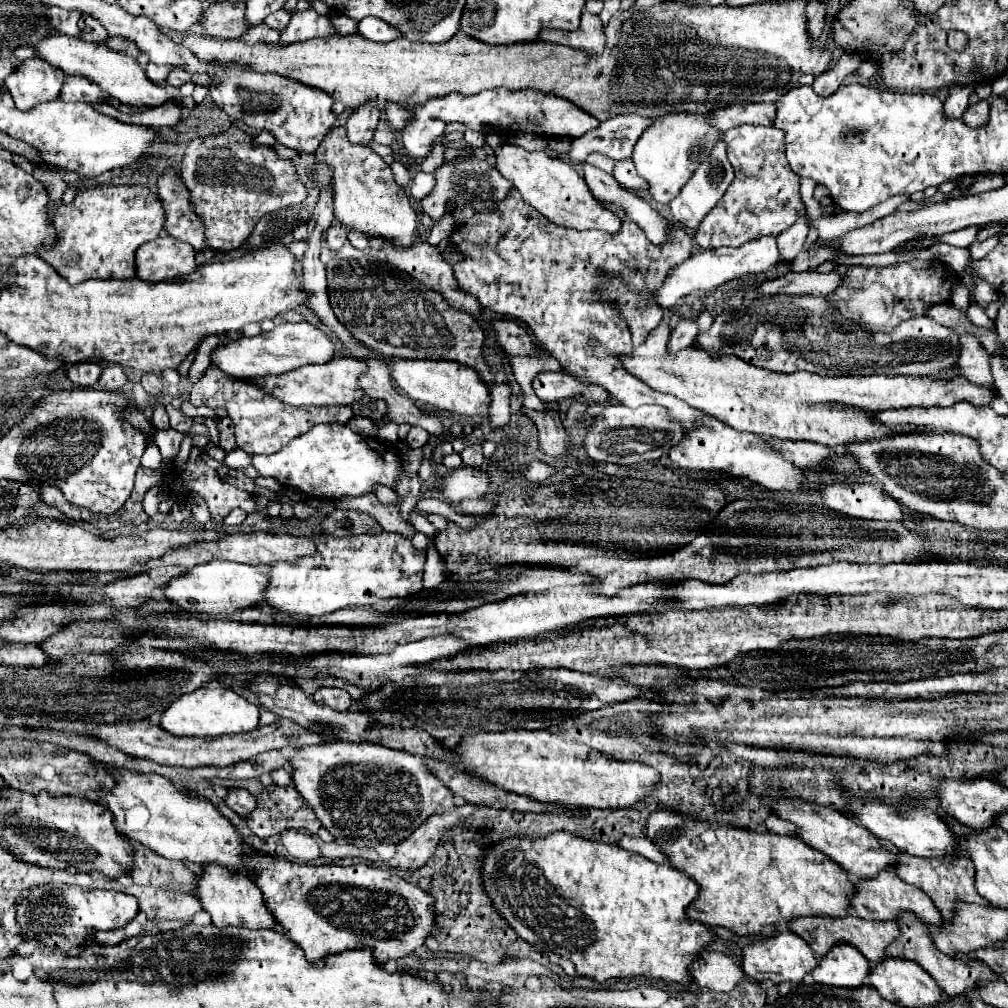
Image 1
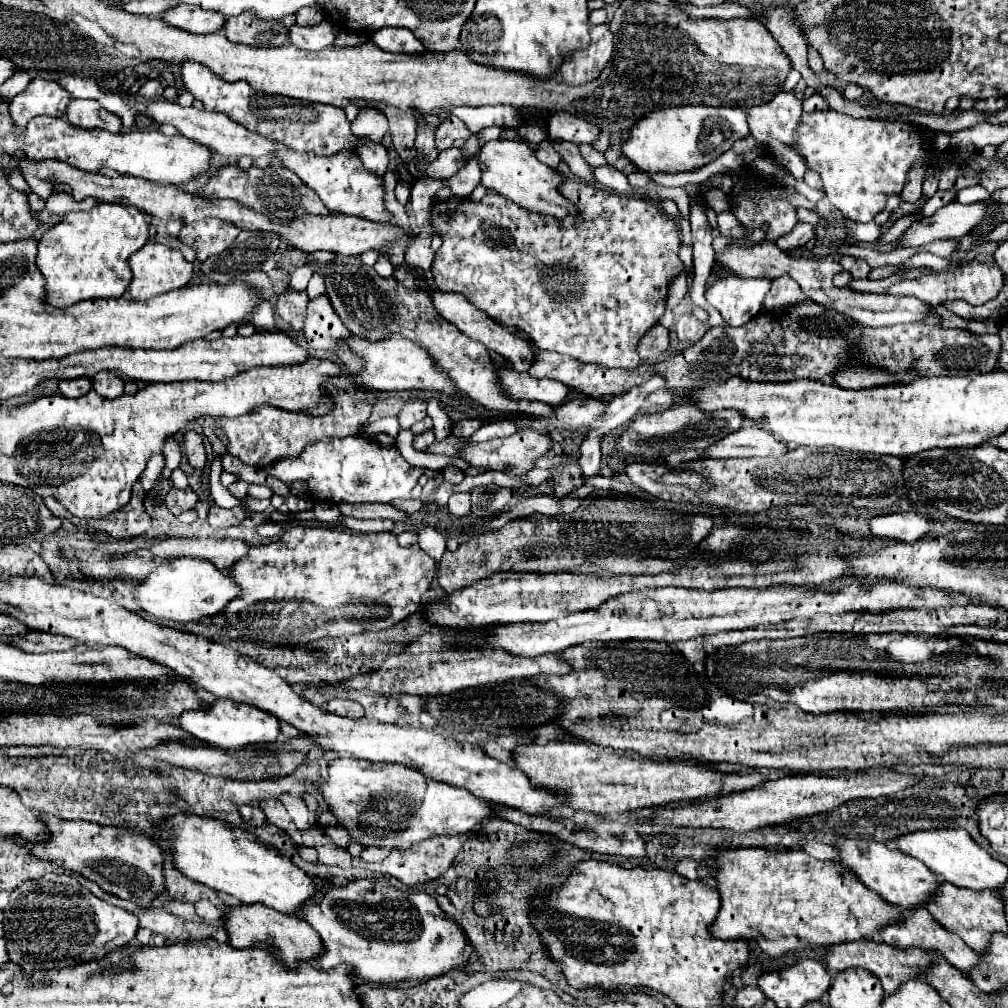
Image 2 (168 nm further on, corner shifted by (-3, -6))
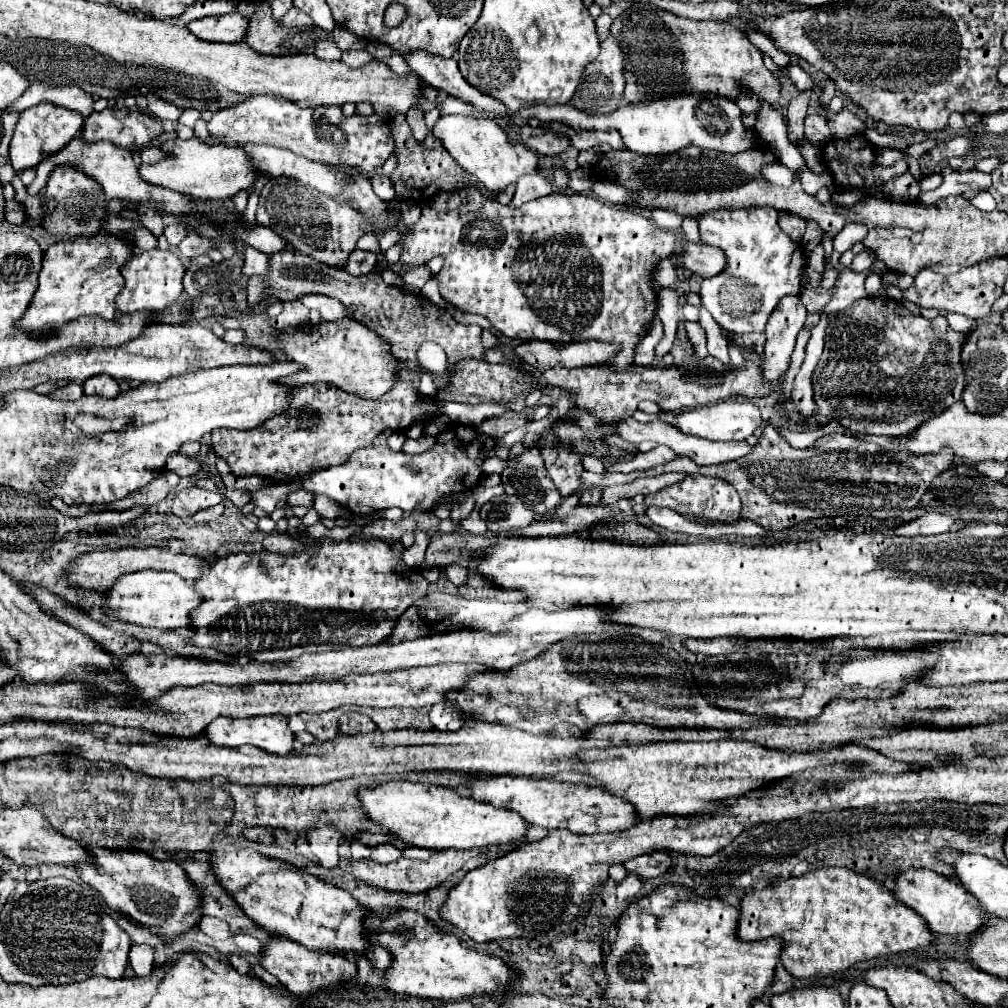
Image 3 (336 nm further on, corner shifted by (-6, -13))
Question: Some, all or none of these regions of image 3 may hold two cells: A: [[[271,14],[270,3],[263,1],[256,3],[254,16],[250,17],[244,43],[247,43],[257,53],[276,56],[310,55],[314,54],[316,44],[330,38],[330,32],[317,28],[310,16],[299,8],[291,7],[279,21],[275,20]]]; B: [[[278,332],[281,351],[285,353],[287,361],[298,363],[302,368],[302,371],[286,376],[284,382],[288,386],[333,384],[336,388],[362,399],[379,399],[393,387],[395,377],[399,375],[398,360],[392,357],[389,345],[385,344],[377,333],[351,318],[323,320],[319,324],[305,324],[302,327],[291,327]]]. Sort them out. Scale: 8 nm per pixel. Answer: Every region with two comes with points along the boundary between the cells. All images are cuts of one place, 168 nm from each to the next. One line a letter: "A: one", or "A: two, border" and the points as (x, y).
A: two, border (280, 20), (287, 27), (313, 25)
B: one

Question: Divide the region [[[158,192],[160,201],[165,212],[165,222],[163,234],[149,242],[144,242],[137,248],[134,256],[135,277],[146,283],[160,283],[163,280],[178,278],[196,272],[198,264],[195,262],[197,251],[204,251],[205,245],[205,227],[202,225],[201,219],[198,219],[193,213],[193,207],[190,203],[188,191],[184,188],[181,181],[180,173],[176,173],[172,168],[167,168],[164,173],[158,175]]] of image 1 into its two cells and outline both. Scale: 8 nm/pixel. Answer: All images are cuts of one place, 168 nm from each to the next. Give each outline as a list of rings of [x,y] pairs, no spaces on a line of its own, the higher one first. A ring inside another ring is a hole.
[[[168,167],[164,173],[159,174],[158,192],[165,212],[163,233],[167,233],[168,236],[181,242],[188,243],[195,251],[204,251],[206,249],[205,227],[202,225],[201,219],[198,219],[192,211],[190,197],[182,184],[180,173],[176,173],[172,168]]]
[[[160,234],[137,248],[134,256],[135,277],[146,283],[160,283],[196,272],[197,251],[186,242]]]

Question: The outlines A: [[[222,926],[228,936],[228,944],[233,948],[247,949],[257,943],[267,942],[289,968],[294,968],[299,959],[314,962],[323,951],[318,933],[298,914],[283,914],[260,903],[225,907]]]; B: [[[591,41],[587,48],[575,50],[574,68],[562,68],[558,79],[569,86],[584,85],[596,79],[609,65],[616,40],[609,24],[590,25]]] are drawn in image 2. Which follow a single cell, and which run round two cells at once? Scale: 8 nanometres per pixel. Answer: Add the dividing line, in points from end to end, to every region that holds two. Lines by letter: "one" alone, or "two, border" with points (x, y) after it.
A: one
B: one

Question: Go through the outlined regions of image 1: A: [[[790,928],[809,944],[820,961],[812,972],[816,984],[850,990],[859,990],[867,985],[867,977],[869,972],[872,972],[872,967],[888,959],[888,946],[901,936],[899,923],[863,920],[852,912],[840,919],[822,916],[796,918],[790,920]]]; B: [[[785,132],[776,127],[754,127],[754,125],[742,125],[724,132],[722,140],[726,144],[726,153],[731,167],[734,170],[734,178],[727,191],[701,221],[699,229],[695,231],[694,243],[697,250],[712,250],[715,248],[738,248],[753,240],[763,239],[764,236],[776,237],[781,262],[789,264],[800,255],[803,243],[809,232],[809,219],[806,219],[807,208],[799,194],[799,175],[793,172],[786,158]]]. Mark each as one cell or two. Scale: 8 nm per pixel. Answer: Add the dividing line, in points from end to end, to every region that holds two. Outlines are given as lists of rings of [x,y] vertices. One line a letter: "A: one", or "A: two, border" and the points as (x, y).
A: two, border (819, 960), (834, 946), (849, 945), (853, 946), (873, 965)
B: two, border (804, 218), (799, 218), (775, 236)

